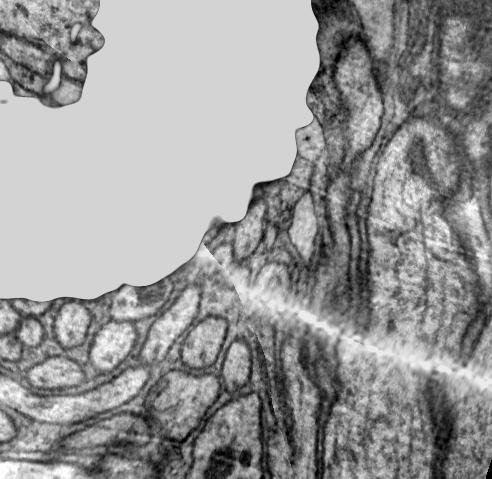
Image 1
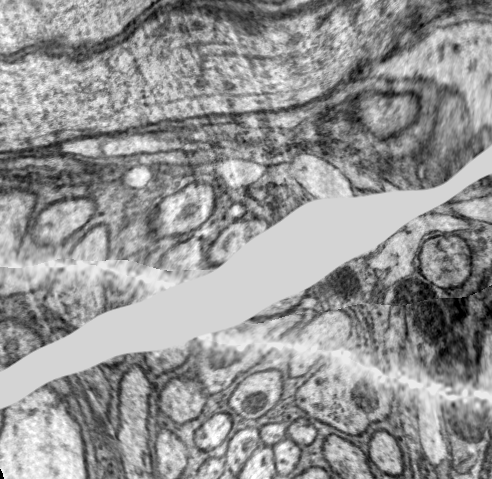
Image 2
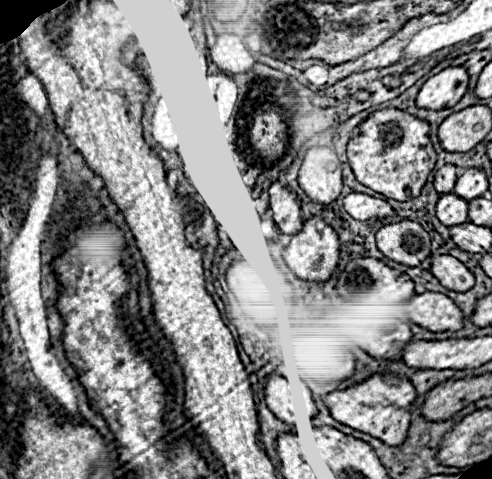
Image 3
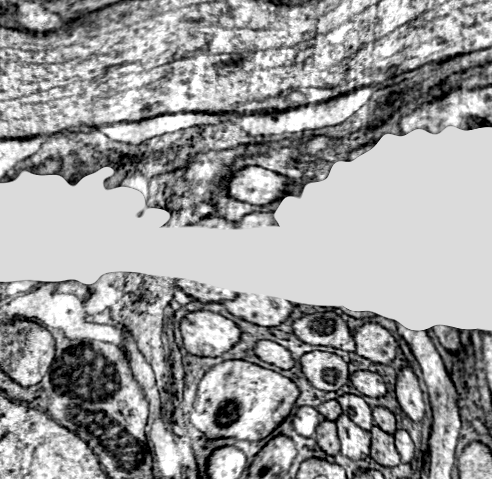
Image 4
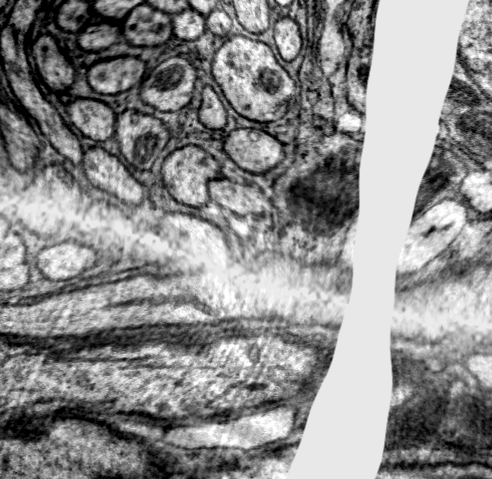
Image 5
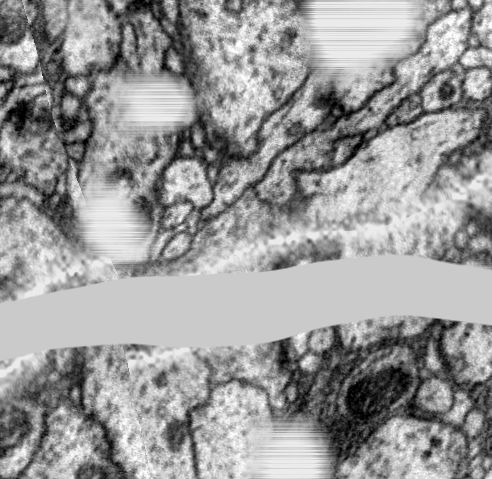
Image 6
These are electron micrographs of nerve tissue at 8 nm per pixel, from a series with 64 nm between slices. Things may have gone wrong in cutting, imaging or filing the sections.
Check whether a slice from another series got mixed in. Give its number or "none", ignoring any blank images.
6

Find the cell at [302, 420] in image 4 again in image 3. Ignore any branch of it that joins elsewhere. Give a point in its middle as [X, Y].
[445, 180]

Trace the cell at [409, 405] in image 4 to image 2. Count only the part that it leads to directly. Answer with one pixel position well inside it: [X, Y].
[173, 455]

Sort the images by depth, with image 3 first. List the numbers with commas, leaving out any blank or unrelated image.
3, 5, 1, 2, 4

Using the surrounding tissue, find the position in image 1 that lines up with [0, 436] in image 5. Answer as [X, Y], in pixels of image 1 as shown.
[437, 459]

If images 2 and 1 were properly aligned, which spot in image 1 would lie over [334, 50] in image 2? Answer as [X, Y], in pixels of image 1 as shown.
[422, 141]

